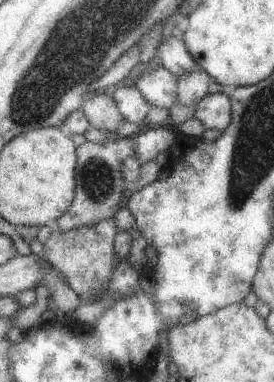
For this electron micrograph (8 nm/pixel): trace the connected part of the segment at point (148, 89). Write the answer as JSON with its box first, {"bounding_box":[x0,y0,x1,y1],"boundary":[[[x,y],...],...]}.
{"bounding_box":[133,66,177,109],"boundary":[[[162,66],[139,76],[133,88],[150,107],[169,109],[177,104],[177,76]]]}

